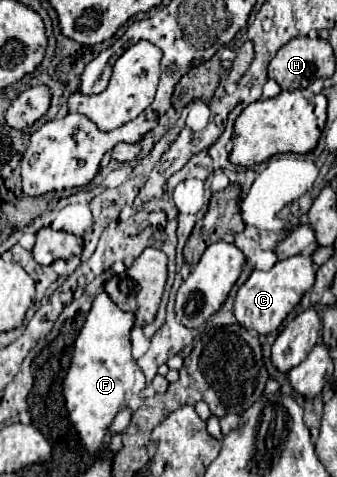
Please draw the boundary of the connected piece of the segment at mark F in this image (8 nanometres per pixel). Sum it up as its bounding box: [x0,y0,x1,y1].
[64,292,144,454]

